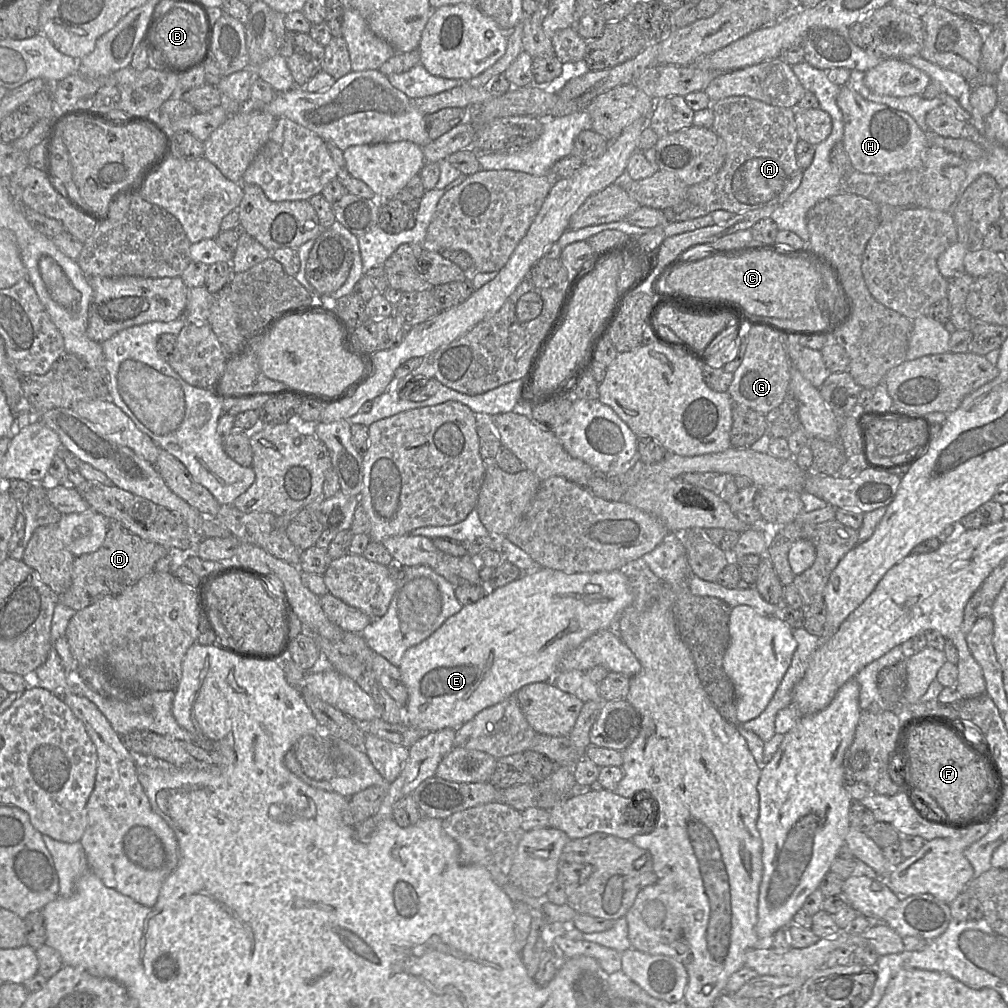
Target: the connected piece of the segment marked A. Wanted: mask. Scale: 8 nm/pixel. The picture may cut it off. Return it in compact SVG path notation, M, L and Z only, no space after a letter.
M730 96L711 104L714 113L712 125L724 141L726 156L722 167L706 180L690 185L686 198L672 208L664 209L668 222L686 221L705 216L715 210L734 214L783 202L800 185L803 169L796 158L796 144L800 139L795 124L795 109L772 106L748 96Z

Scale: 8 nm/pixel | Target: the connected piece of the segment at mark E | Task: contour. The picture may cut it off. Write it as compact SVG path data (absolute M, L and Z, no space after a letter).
M540 567L530 572L524 572L519 578L504 586L496 589L489 589L477 602L464 605L459 612L447 618L428 638L411 646L405 651L398 666L402 680L408 690L408 701L403 707L405 722L428 732L435 732L445 728L457 729L471 720L483 709L515 695L524 685L551 681L559 671L560 658L566 651L580 645L597 631L604 629L615 630L615 623L618 616L630 606L633 601L633 584L628 575L620 569L590 573L565 573L548 567Z

